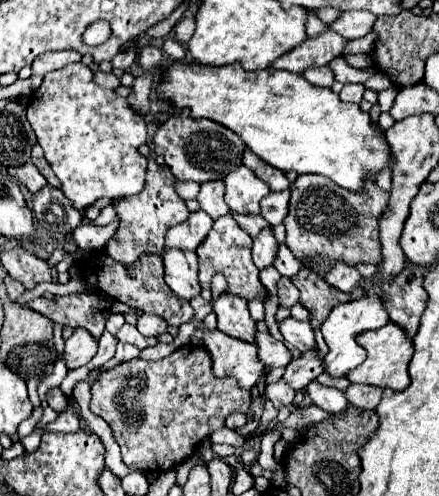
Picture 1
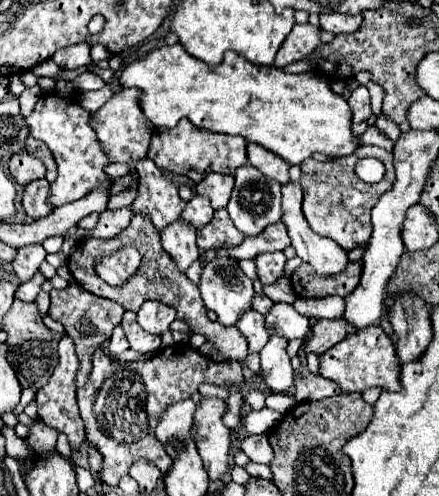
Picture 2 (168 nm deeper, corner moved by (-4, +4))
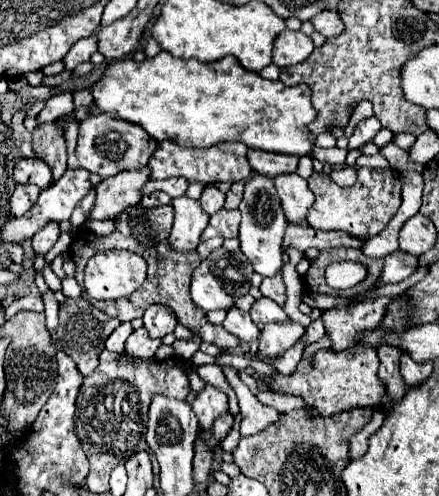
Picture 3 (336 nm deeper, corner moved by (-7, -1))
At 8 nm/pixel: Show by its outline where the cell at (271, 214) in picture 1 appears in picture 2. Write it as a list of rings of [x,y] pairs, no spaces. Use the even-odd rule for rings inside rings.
[[[287,182],[283,184],[283,224],[287,226],[289,230],[289,238],[293,242],[293,248],[297,252],[299,258],[303,258],[305,262],[309,262],[317,274],[321,276],[333,276],[333,274],[341,274],[341,270],[345,270],[347,266],[347,252],[341,250],[341,246],[337,246],[333,240],[325,238],[325,236],[319,236],[311,230],[311,226],[307,224],[305,216],[303,216],[303,210],[301,210],[301,202],[303,202],[303,192],[301,192],[301,184],[299,182]]]

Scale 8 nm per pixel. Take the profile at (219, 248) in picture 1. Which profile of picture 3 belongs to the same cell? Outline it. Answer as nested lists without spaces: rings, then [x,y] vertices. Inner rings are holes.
[[[220,209],[216,215],[210,217],[208,227],[202,233],[202,241],[206,241],[206,237],[238,237],[238,225],[240,225],[240,211],[228,211],[228,209]]]

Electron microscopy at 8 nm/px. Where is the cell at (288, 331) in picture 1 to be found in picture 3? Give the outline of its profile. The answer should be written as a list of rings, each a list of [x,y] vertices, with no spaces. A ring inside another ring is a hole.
[[[258,299],[252,309],[250,309],[250,315],[252,315],[252,321],[258,325],[258,327],[264,327],[264,323],[282,323],[284,319],[290,319],[284,309],[272,301],[272,299]]]

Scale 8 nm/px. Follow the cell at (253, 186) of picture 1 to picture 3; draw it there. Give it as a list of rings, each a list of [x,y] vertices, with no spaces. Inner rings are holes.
[[[254,173],[244,187],[244,197],[240,201],[240,251],[250,259],[256,273],[272,277],[282,267],[282,237],[288,227],[288,221],[282,211],[280,197],[276,195],[276,187],[270,177]]]

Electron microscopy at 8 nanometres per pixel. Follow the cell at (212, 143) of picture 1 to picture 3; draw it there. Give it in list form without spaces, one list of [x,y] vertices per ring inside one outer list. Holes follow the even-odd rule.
[[[166,139],[158,143],[152,161],[148,161],[150,179],[170,179],[170,177],[184,177],[190,183],[214,183],[214,181],[230,181],[238,183],[252,175],[252,167],[246,159],[248,147],[244,143],[220,143],[208,149],[186,149],[180,147],[176,141]]]

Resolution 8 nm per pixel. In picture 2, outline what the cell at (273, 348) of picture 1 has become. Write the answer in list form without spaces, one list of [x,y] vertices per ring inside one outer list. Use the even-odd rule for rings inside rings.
[[[247,310],[239,316],[237,320],[237,328],[239,332],[247,338],[249,342],[249,352],[259,352],[261,346],[265,346],[267,342],[267,330],[265,330],[265,318],[263,314],[255,312],[255,310]]]

